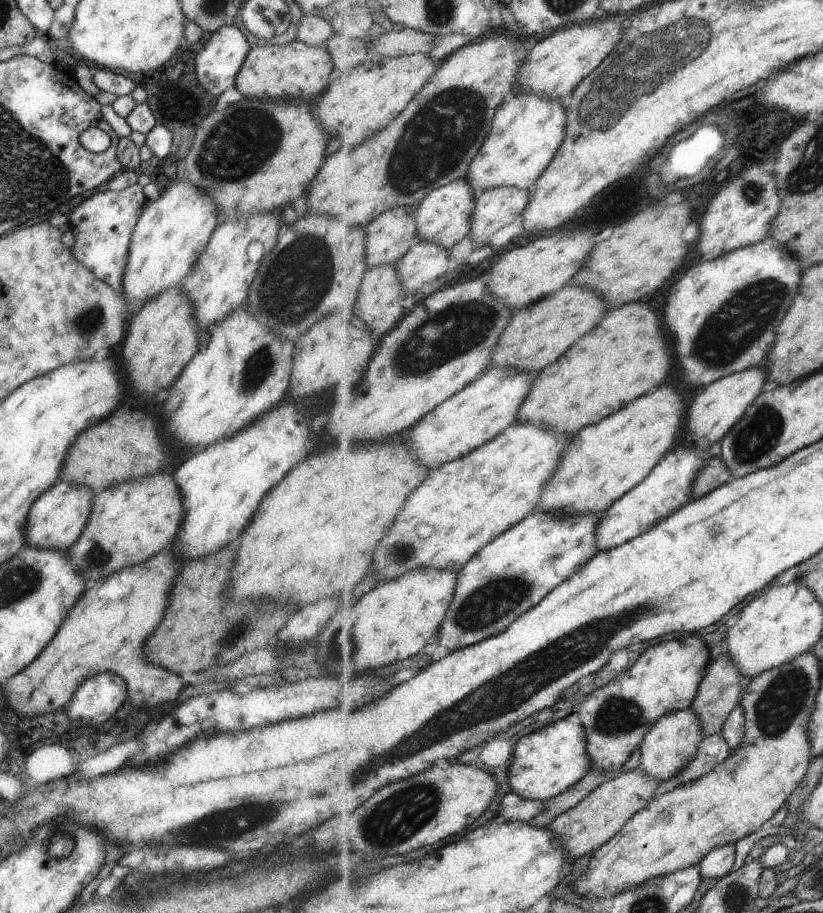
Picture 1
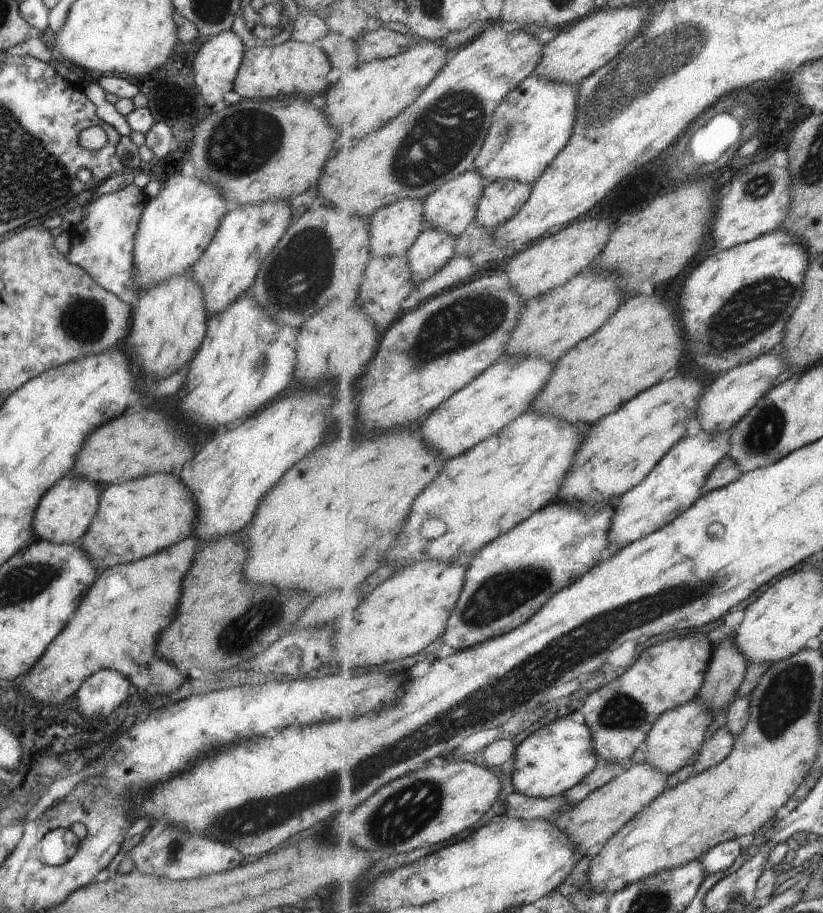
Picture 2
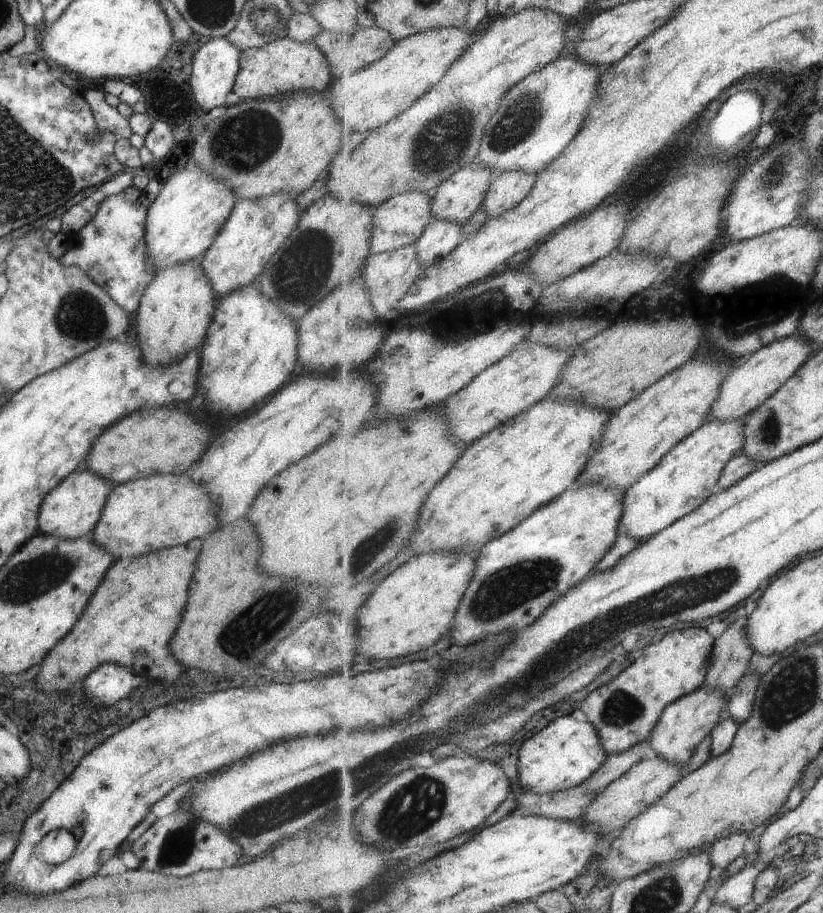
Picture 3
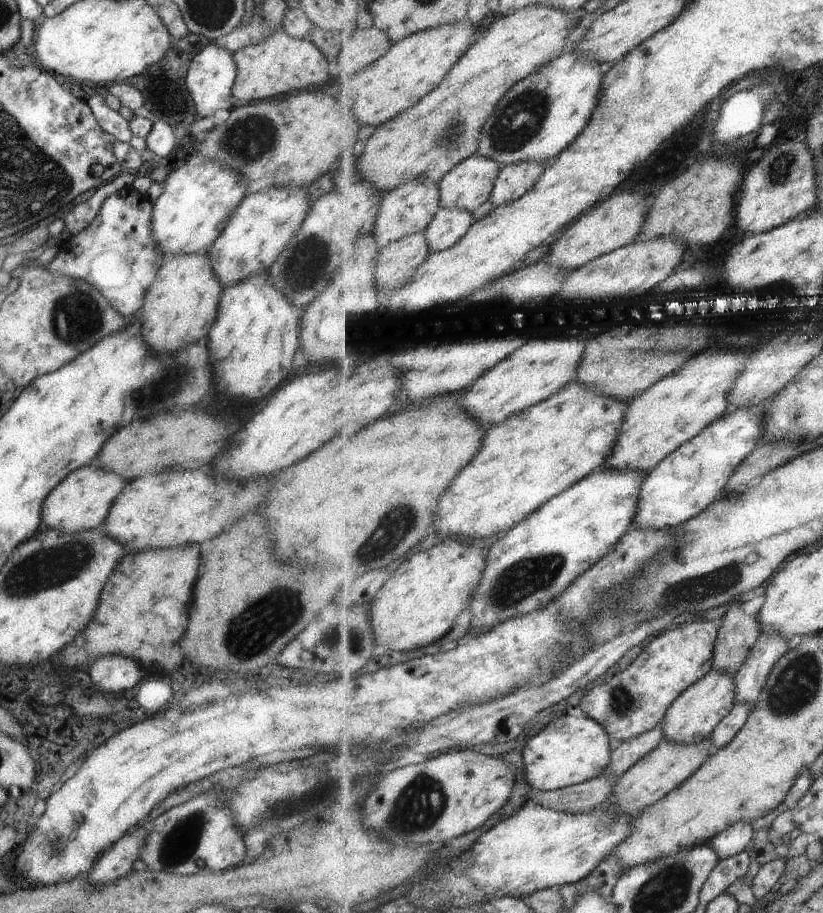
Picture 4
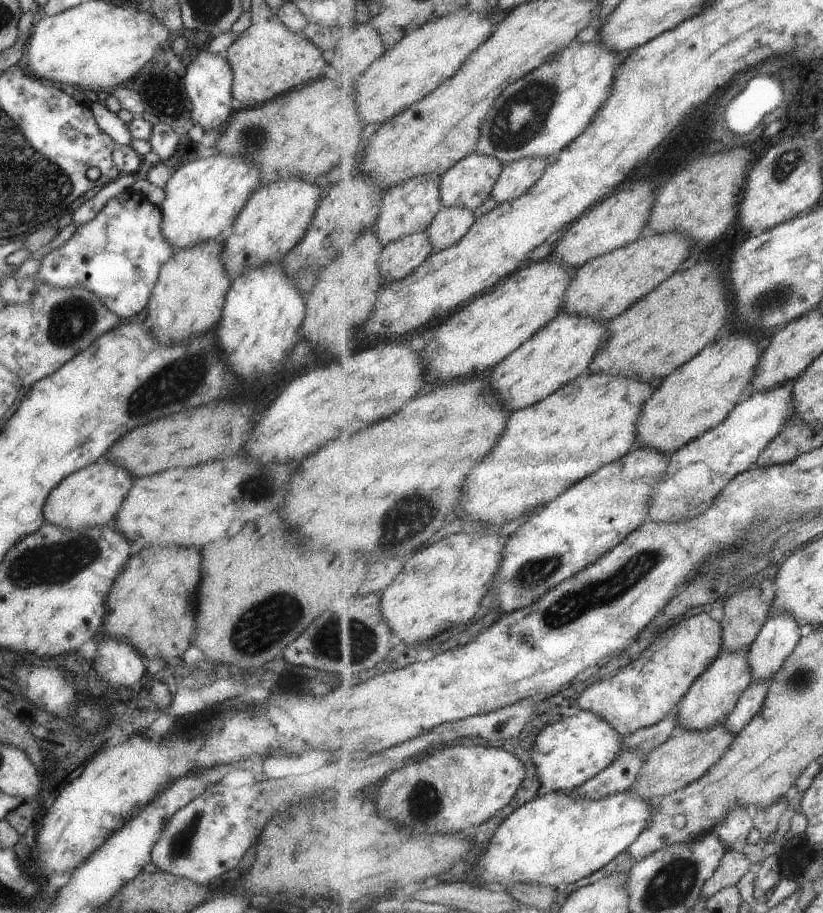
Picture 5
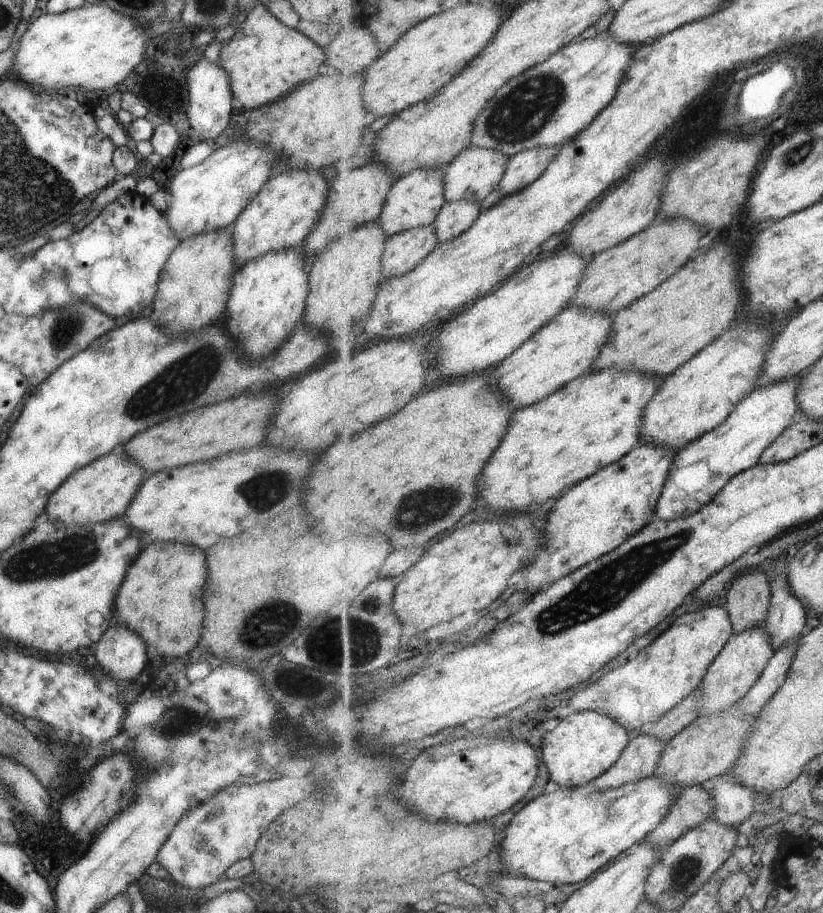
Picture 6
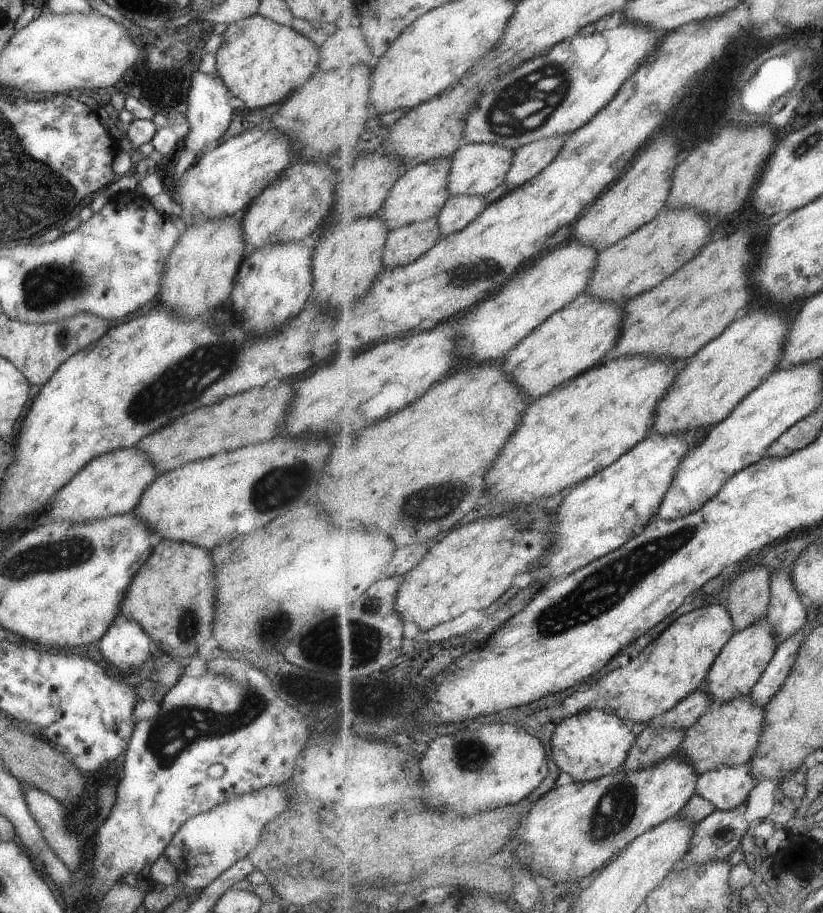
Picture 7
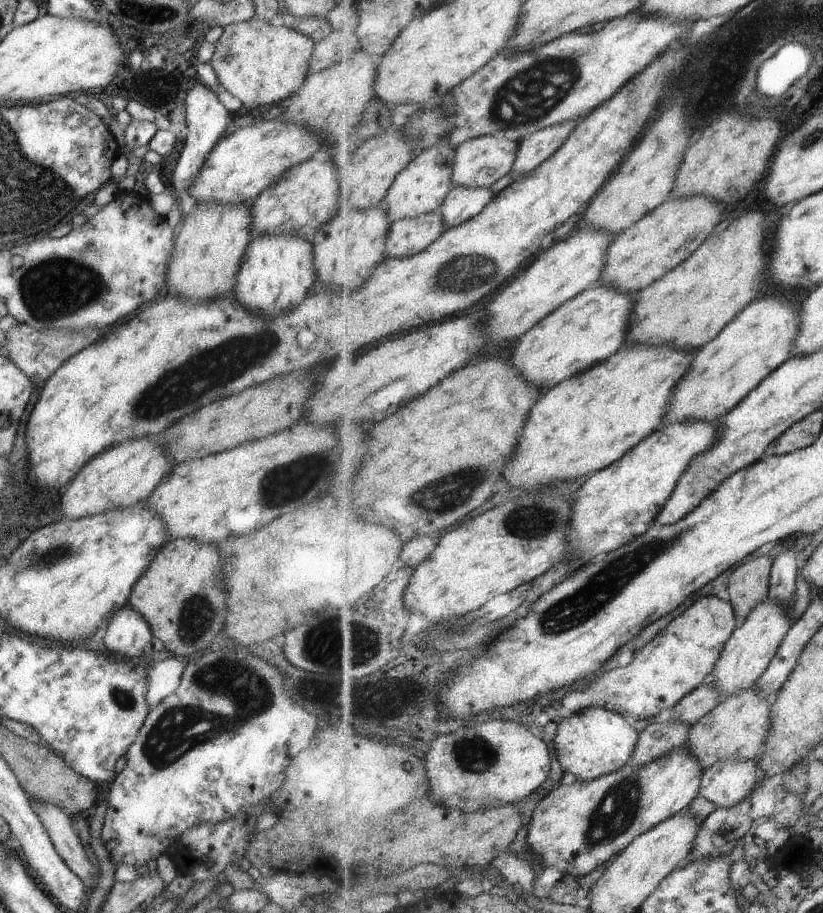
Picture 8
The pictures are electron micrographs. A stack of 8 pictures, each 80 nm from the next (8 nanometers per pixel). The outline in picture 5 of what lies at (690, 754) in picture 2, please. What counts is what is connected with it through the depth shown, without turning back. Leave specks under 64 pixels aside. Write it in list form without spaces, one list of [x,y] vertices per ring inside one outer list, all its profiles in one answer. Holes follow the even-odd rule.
[[[739,651],[737,653],[723,652],[721,656],[707,669],[705,674],[702,674],[687,691],[685,698],[681,704],[675,708],[675,722],[678,722],[680,730],[683,731],[707,731],[723,725],[726,718],[735,710],[736,704],[739,702],[742,694],[751,686],[751,673],[750,673],[750,657],[747,651]]]

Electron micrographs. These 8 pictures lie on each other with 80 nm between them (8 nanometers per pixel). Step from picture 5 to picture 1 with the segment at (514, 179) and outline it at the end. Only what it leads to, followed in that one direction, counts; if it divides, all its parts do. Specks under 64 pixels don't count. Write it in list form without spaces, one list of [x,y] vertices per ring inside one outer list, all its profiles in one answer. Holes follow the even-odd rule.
[[[501,187],[483,191],[476,198],[474,223],[472,224],[472,229],[469,234],[472,241],[474,241],[479,247],[490,246],[489,244],[493,242],[493,236],[495,236],[501,228],[513,224],[513,222],[517,220],[519,214],[524,214],[524,211],[530,203],[530,199],[531,191],[515,187]]]

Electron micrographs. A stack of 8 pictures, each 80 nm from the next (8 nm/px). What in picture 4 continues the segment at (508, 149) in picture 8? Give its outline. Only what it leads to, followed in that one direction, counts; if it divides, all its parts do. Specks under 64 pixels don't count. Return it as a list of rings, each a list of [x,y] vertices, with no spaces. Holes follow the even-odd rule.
[[[475,154],[448,172],[440,185],[440,206],[445,209],[477,210],[490,200],[502,166]]]

